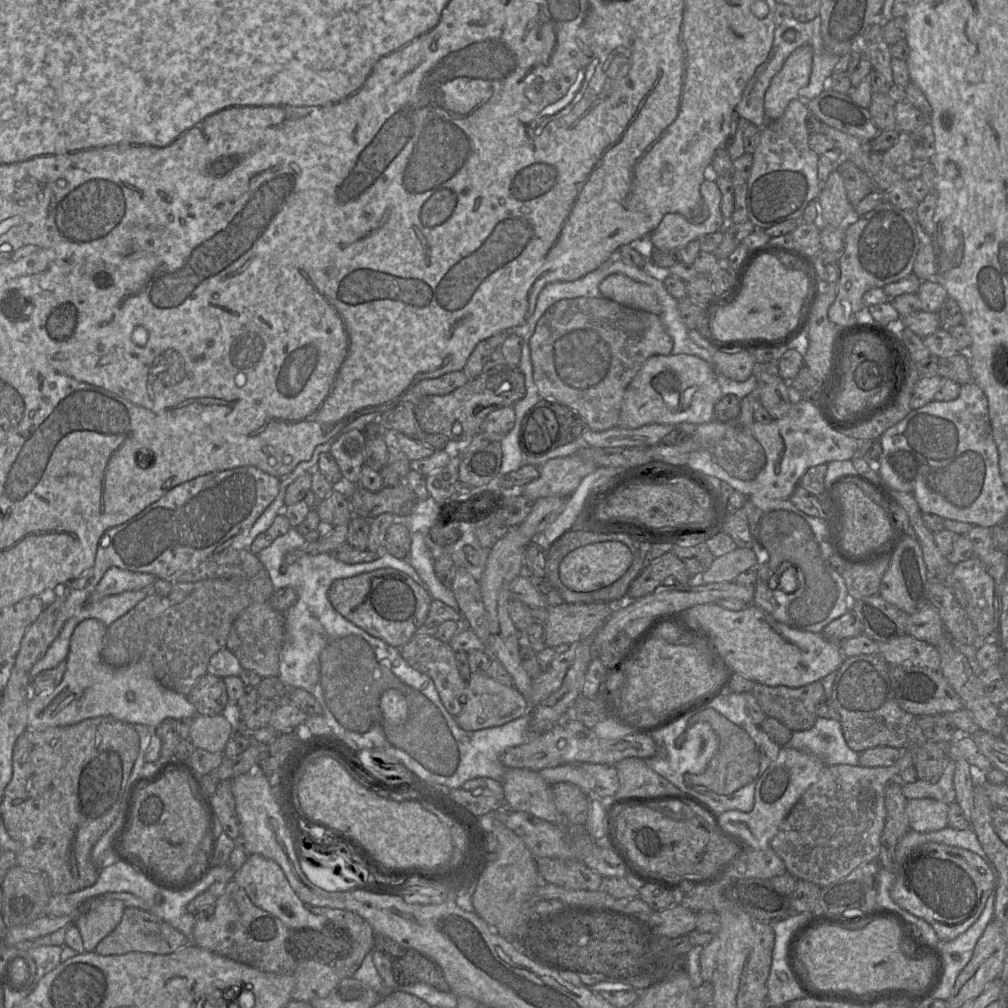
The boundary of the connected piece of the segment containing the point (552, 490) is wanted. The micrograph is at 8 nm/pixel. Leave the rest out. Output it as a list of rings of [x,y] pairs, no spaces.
[[[577,454],[549,459],[539,467],[539,476],[523,487],[523,493],[533,501],[543,497],[568,498],[582,479],[595,469],[593,462],[585,461]]]

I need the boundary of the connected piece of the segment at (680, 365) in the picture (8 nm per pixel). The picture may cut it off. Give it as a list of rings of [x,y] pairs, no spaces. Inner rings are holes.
[[[690,354],[653,355],[644,362],[625,390],[618,426],[632,429],[646,424],[681,422],[700,425],[714,419],[714,406],[722,397],[716,372],[705,360]]]

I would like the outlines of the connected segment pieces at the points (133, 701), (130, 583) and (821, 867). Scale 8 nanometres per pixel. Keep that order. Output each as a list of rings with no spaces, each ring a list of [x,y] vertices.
[[[97,619],[85,620],[75,628],[61,682],[43,694],[30,696],[27,729],[68,726],[100,716],[110,716],[131,725],[143,724],[155,729],[166,718],[178,721],[197,715],[187,696],[166,688],[155,678],[152,663],[148,659],[140,658],[119,668],[105,664],[101,652],[106,632],[107,626]]]
[[[111,567],[106,571],[90,595],[88,602],[98,602],[104,597],[117,595],[125,591],[150,590],[156,579],[150,573],[133,572]]]
[[[914,749],[901,750],[899,761],[889,767],[824,767],[818,781],[802,794],[770,842],[788,873],[824,887],[859,865],[876,861],[886,821],[885,789],[896,774],[914,765]]]

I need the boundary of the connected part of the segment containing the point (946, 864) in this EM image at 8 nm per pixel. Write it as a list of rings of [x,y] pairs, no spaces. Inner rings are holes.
[[[927,842],[919,845],[912,852],[910,852],[909,855],[904,859],[903,865],[898,867],[898,876],[891,887],[890,894],[892,899],[900,907],[928,922],[934,928],[940,940],[951,941],[956,937],[958,937],[960,934],[964,933],[973,923],[977,921],[977,919],[980,917],[981,913],[985,908],[986,901],[989,895],[991,894],[993,887],[994,887],[994,873],[987,865],[987,863],[978,854],[960,847]]]

